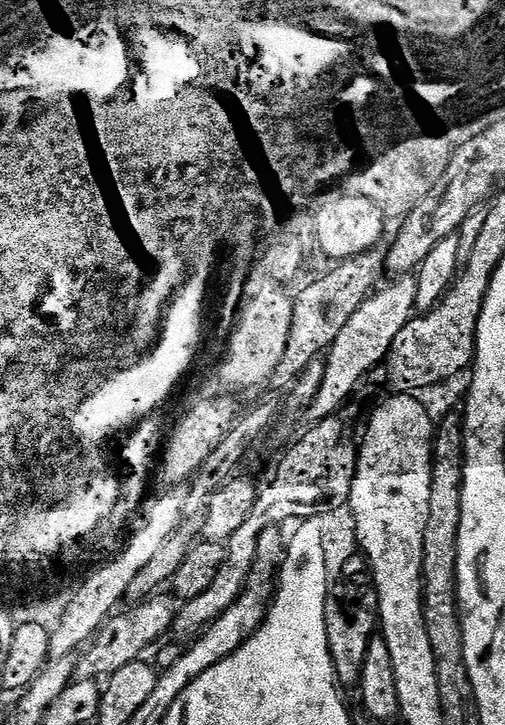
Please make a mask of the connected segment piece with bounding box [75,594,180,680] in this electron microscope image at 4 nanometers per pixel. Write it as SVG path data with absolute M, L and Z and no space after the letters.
M173 595L159 596L132 606L123 615L115 613L96 634L89 652L79 657L75 677L79 680L106 678L130 662L141 659L150 646L162 639L168 630L170 632L175 627L180 604Z

